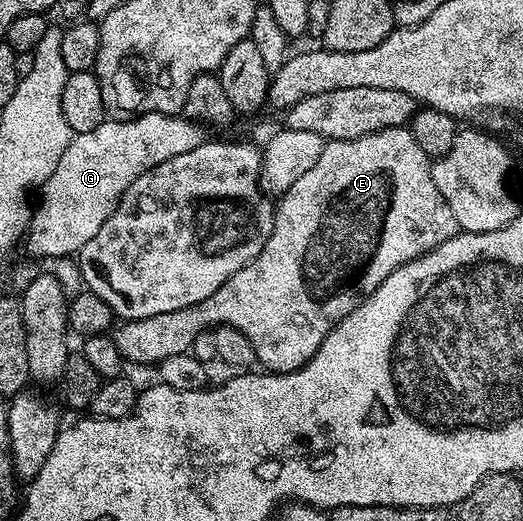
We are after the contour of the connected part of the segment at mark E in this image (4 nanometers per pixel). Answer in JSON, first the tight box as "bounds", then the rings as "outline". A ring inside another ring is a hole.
{"bounds":[114,126,458,372],"outline":[[[404,126],[387,128],[381,132],[366,134],[362,138],[354,138],[353,140],[327,141],[324,144],[321,157],[318,158],[317,162],[306,174],[298,178],[298,182],[294,182],[284,192],[284,195],[279,197],[274,211],[276,213],[274,228],[264,249],[246,267],[238,270],[238,274],[234,274],[225,284],[218,286],[218,290],[214,290],[214,294],[210,294],[210,298],[206,298],[194,306],[186,306],[182,310],[174,310],[170,314],[153,314],[151,318],[125,320],[119,325],[120,329],[118,329],[119,327],[115,329],[114,339],[116,345],[129,365],[152,364],[152,366],[159,366],[166,358],[174,358],[174,354],[182,354],[189,351],[194,338],[198,338],[198,334],[215,330],[221,324],[225,324],[226,326],[234,326],[238,330],[242,330],[242,334],[246,334],[246,338],[250,338],[250,346],[254,346],[254,354],[257,361],[261,365],[264,363],[263,367],[267,371],[293,372],[298,370],[306,362],[310,362],[310,358],[314,358],[318,346],[322,346],[322,342],[330,334],[330,330],[336,327],[338,322],[342,322],[342,318],[350,315],[359,304],[364,303],[370,294],[374,294],[374,290],[378,290],[378,286],[382,286],[382,282],[386,282],[386,278],[390,278],[390,274],[394,270],[398,270],[398,266],[402,266],[406,262],[410,262],[414,258],[418,258],[438,246],[442,246],[442,242],[449,240],[458,231],[454,214],[450,211],[450,206],[446,206],[446,198],[442,198],[442,194],[438,194],[438,186],[434,186],[432,181],[430,158],[422,150],[422,146],[418,142],[414,142],[412,131]]]}

